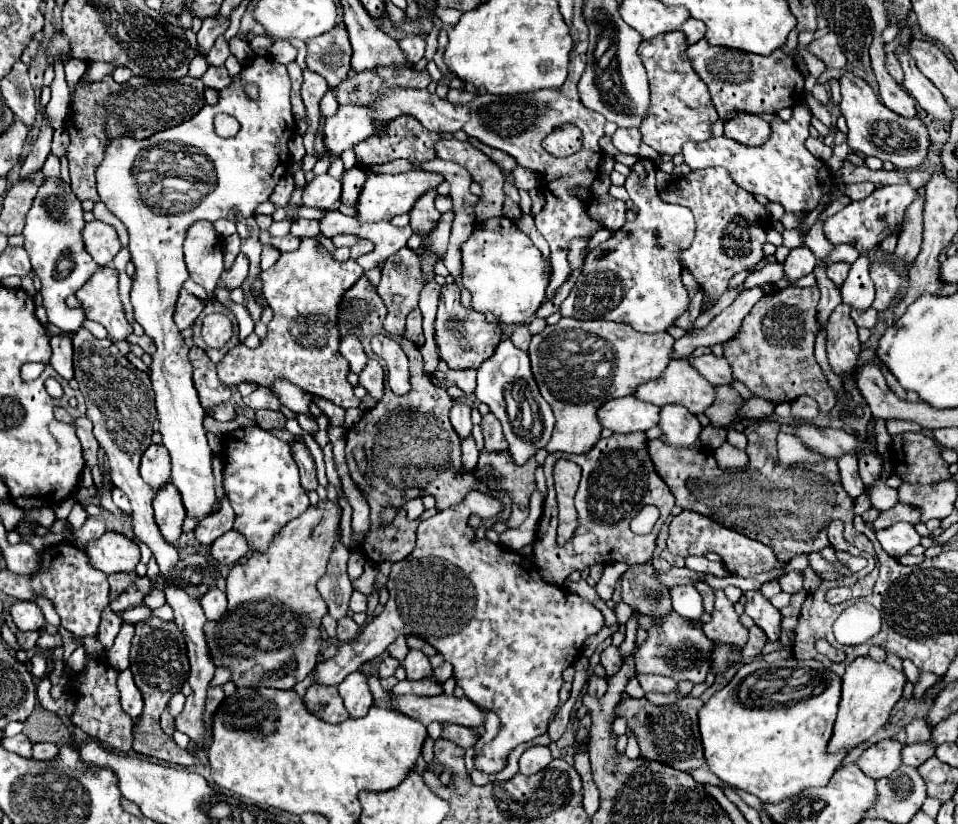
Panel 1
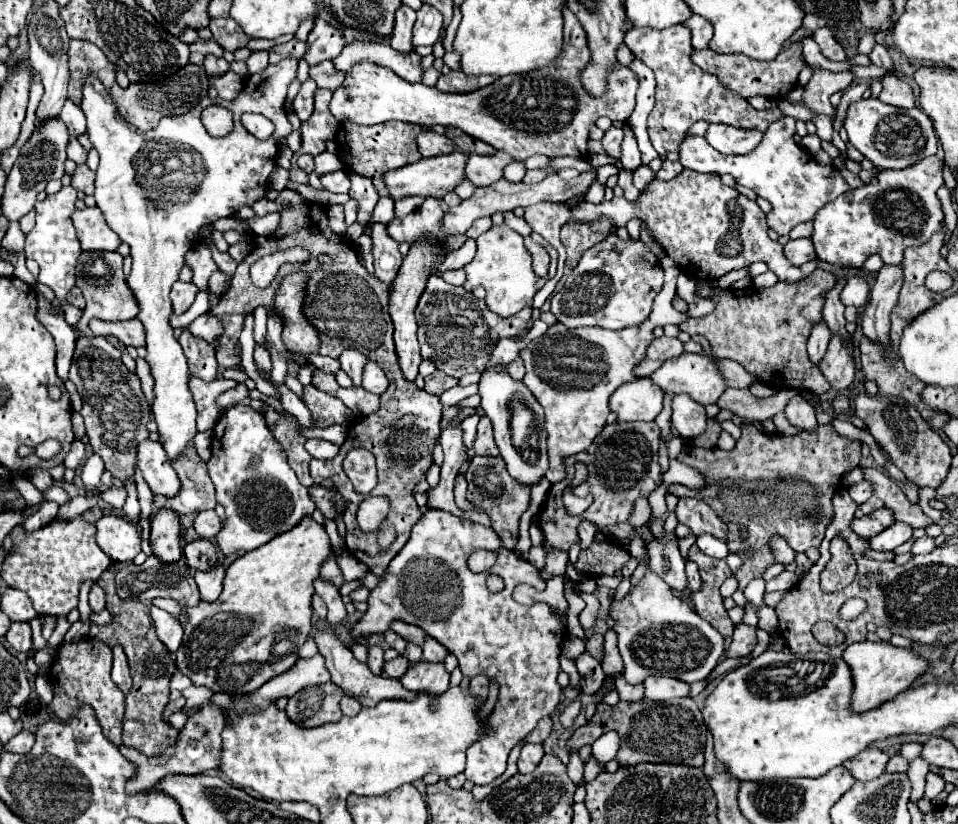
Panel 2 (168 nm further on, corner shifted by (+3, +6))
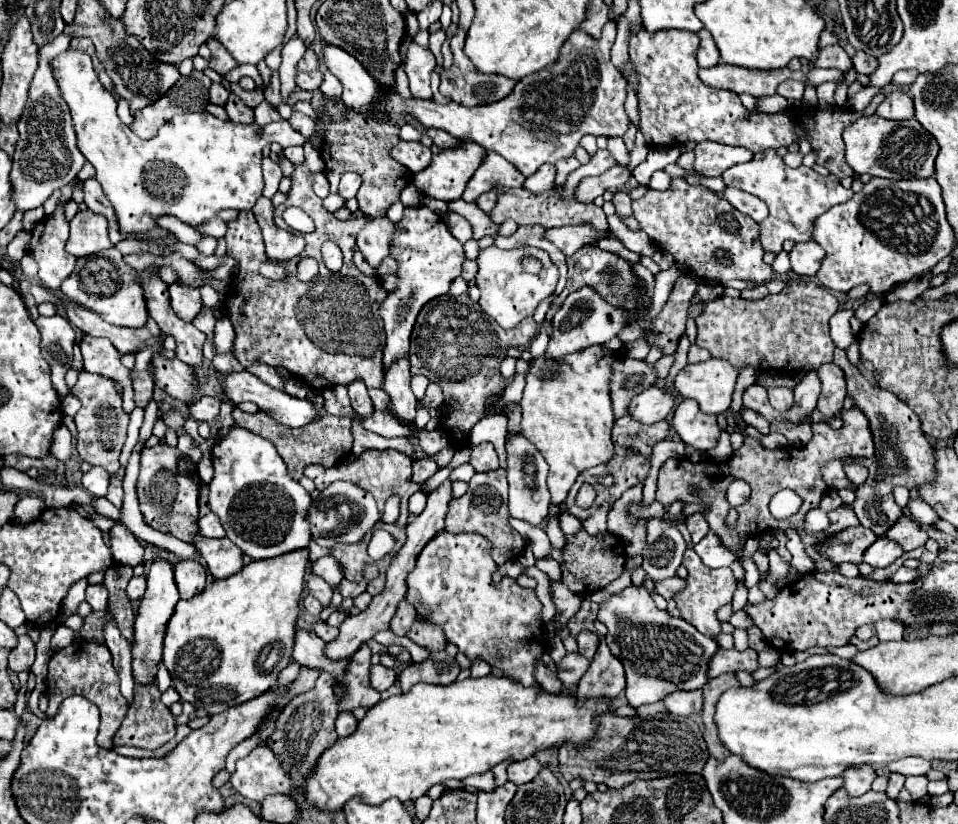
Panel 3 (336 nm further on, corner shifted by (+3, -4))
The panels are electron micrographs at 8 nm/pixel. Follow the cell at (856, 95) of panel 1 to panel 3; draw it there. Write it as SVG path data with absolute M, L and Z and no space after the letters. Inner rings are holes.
M862 116L844 130L846 162L856 174L870 174L888 180L910 180L934 176L934 160L938 144L932 134L918 120L884 120L874 116Z

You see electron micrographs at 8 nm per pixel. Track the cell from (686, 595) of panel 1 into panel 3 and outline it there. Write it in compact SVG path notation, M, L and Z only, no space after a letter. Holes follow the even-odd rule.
M666 520L646 522L646 546L642 550L642 568L648 578L664 580L676 576L676 568L682 564L686 540L676 526Z

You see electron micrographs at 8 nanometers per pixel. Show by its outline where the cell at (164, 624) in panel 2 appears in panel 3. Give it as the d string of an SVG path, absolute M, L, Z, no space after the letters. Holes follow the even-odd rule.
M160 664L160 668L158 668L158 676L156 676L156 686L158 686L158 690L160 692L166 692L170 686L172 686L172 680L170 680L170 674L168 674L168 670Z

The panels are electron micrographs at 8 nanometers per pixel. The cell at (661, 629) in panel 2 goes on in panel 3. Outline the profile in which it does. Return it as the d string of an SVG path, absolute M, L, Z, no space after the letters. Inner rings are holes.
M628 586L604 600L598 620L608 628L606 644L610 652L626 670L626 698L630 706L660 702L676 690L696 690L708 682L708 662L720 646L682 618L672 618L668 612L658 610L644 586Z

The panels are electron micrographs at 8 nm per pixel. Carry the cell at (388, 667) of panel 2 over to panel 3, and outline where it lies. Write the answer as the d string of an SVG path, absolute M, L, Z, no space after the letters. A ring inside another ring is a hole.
M372 666L370 668L370 686L378 692L384 692L388 690L392 684L396 682L396 672L390 670L390 668L384 668L384 666Z

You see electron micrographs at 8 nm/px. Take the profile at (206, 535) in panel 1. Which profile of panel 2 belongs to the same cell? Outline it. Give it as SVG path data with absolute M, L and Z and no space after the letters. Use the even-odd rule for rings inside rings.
M204 510L196 516L194 520L194 530L200 538L208 538L212 540L218 532L220 532L220 518L216 514L216 510Z

